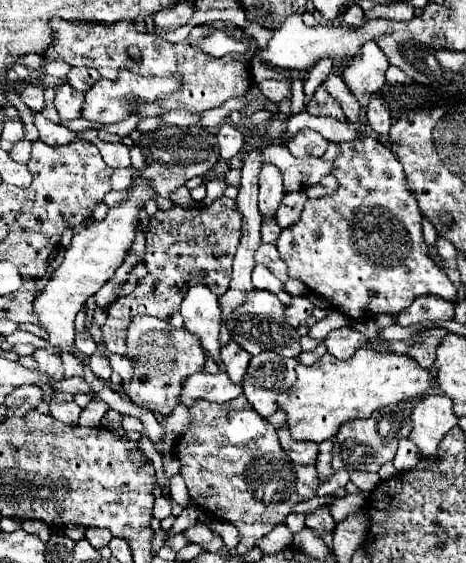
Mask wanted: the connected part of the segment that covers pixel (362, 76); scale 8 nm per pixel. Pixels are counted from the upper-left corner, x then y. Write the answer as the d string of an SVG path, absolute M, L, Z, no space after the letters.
M366 42L366 46L362 46L362 58L348 62L348 68L342 72L344 84L356 96L362 108L362 114L358 116L362 124L366 124L366 108L370 104L370 98L384 86L386 70L388 70L386 56L378 50L374 42Z

